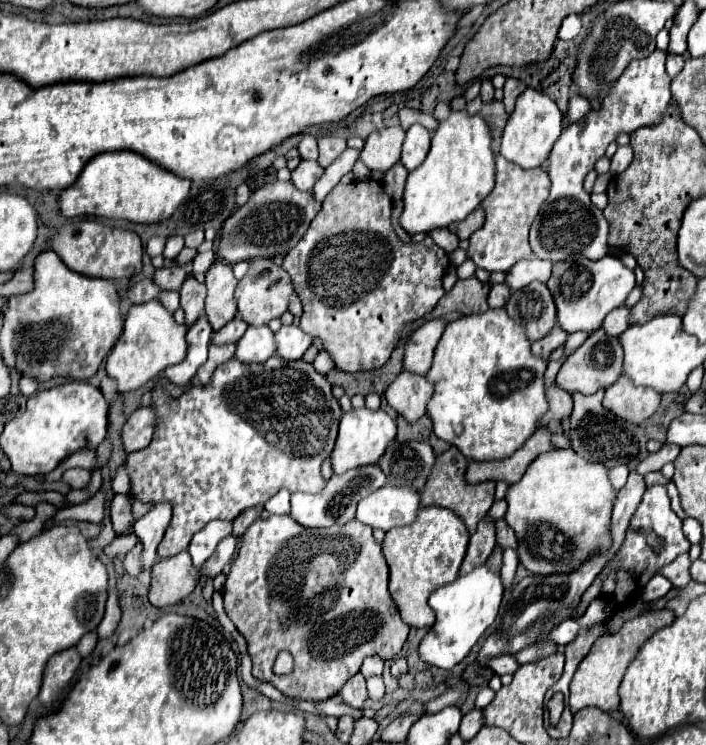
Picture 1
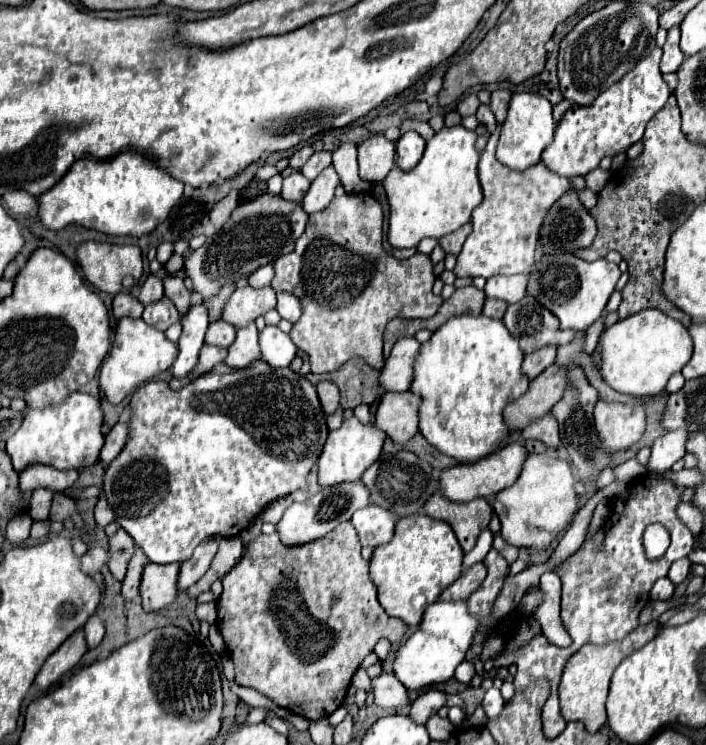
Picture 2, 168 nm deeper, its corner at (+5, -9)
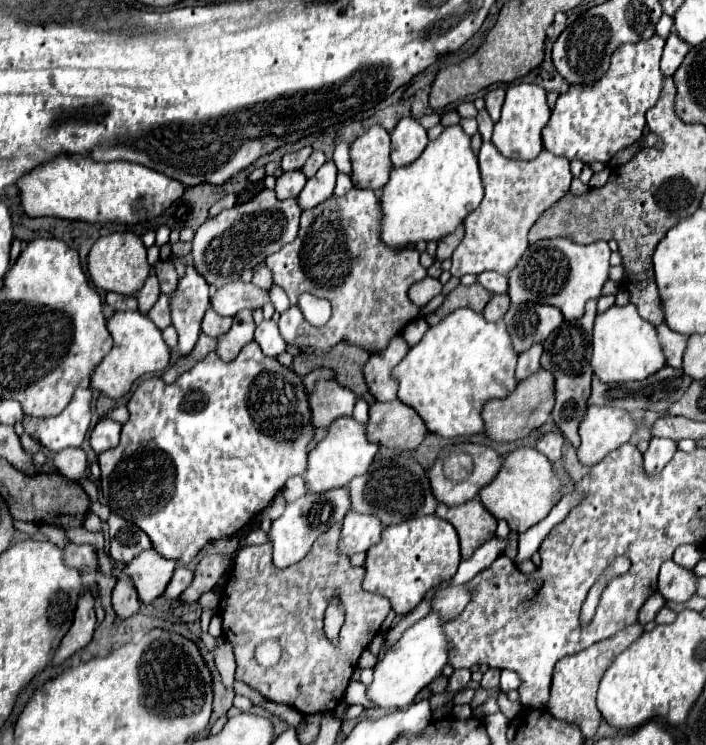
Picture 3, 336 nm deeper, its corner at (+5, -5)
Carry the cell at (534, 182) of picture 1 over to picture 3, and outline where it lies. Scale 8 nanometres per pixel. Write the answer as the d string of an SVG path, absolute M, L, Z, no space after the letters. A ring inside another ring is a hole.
M484 142L478 152L478 160L484 200L464 220L466 236L454 250L450 268L452 276L456 278L464 274L480 274L484 270L510 274L528 248L528 230L532 224L546 208L550 208L570 190L572 182L570 162L566 158L556 158L548 150L542 150L538 158L530 162L522 162L504 158L492 142Z

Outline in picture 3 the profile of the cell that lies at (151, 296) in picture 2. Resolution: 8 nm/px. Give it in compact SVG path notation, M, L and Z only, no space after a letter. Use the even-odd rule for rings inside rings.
M150 274L144 282L144 286L138 290L136 298L138 298L138 304L140 304L140 312L142 314L148 314L148 310L156 304L160 296L160 284L158 284L158 278L156 274Z

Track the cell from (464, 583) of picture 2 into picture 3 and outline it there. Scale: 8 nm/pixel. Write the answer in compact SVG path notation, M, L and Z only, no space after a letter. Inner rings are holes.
M466 584L444 588L444 590L436 592L436 596L432 600L432 610L438 610L442 614L442 618L452 620L466 608L470 598L472 598L472 590Z

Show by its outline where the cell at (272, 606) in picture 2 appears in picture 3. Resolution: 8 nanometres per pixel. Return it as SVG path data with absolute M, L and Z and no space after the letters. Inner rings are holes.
M334 524L330 530L326 530L326 534L318 536L318 540L310 548L310 552L300 562L296 562L294 566L288 566L284 570L280 570L272 564L272 544L270 542L240 548L240 552L234 558L234 566L228 574L228 582L226 582L224 594L220 598L220 604L218 604L218 616L222 618L222 632L224 632L224 638L232 644L234 658L236 658L236 680L258 690L268 700L292 706L302 714L332 712L334 706L338 706L338 702L342 702L346 686L358 664L360 654L366 650L366 646L372 642L372 638L380 632L384 618L392 610L392 606L386 598L366 592L362 588L366 570L362 566L352 566L350 556L342 554L338 550L340 532L342 532L342 524ZM334 594L342 600L342 606L346 612L346 620L340 630L338 644L332 644L322 630L324 610ZM266 640L278 640L278 644L282 646L282 656L274 668L262 668L254 658L258 644L262 644Z

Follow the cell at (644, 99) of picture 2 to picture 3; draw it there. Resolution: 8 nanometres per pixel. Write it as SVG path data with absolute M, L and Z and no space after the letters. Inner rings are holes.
M654 34L650 42L640 42L640 44L626 44L620 46L614 52L610 70L594 82L594 86L570 86L568 92L560 94L552 118L542 130L542 142L548 152L554 156L564 156L568 160L582 160L582 162L608 162L618 150L628 148L630 144L638 142L638 138L644 132L646 126L646 112L660 100L662 94L662 84L664 84L664 74L660 72L660 56L662 56L664 40Z

